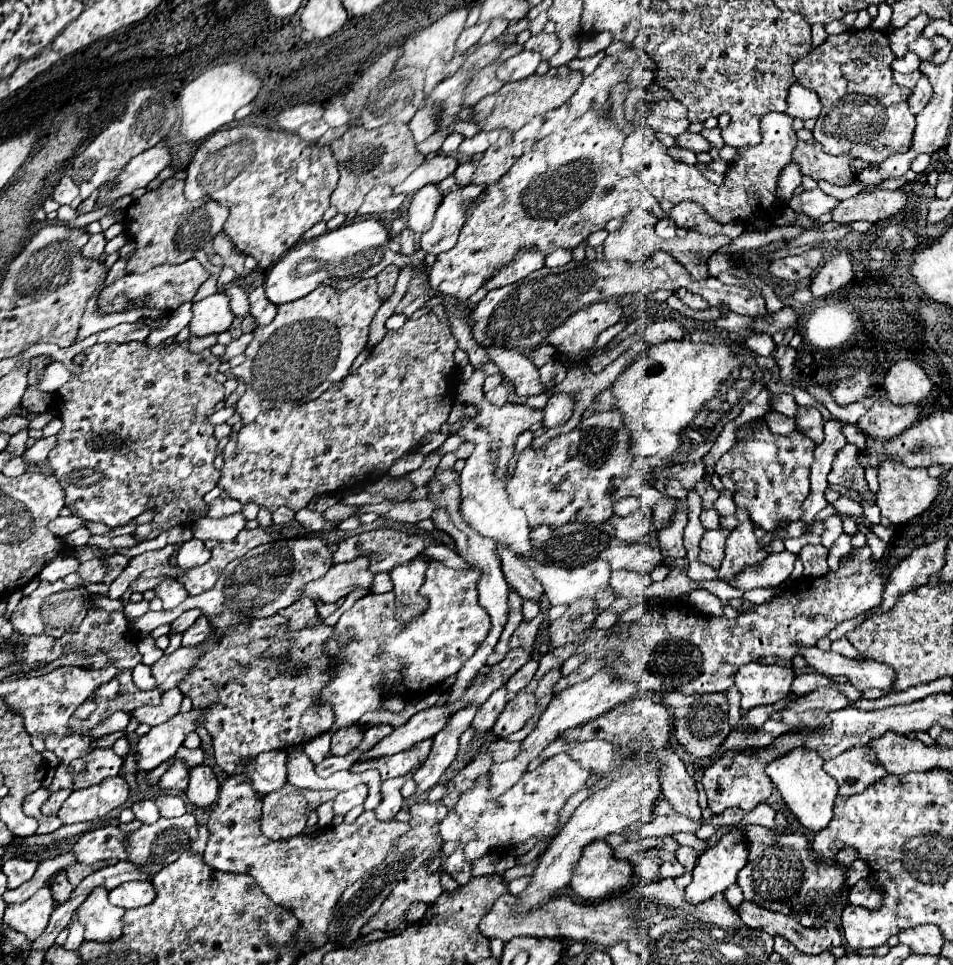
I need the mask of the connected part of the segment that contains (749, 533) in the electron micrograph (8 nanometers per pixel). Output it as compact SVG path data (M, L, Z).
M737 510L737 518L741 526L737 526L725 544L725 558L719 568L719 580L729 582L735 574L743 572L749 566L759 566L765 560L767 552L757 546L757 536L753 534L753 522L749 520L747 512Z

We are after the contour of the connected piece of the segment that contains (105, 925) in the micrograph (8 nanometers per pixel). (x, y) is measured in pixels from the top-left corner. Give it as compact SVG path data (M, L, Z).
M95 888L79 906L77 920L85 926L85 940L113 942L121 938L121 918L125 910L109 902L105 888Z

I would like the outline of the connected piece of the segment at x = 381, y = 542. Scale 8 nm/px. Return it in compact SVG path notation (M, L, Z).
M383 528L383 530L371 530L371 532L355 534L355 536L343 540L343 542L339 544L339 550L335 552L333 560L335 560L335 564L339 564L339 562L355 560L355 556L371 556L371 570L373 570L373 572L389 572L389 570L393 570L395 566L405 564L405 562L417 558L419 554L423 554L423 550L425 550L429 544L441 544L441 542L435 540L433 536L417 536L417 534L409 536L409 534L399 532L399 530Z

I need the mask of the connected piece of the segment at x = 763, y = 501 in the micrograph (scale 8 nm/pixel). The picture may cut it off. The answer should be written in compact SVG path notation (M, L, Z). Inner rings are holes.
M759 420L759 424L743 424L735 430L735 436L737 444L715 462L717 474L729 474L735 480L735 506L747 510L751 520L767 532L783 518L801 518L801 504L809 494L809 470L817 444L797 430L789 436L771 434L763 420Z

